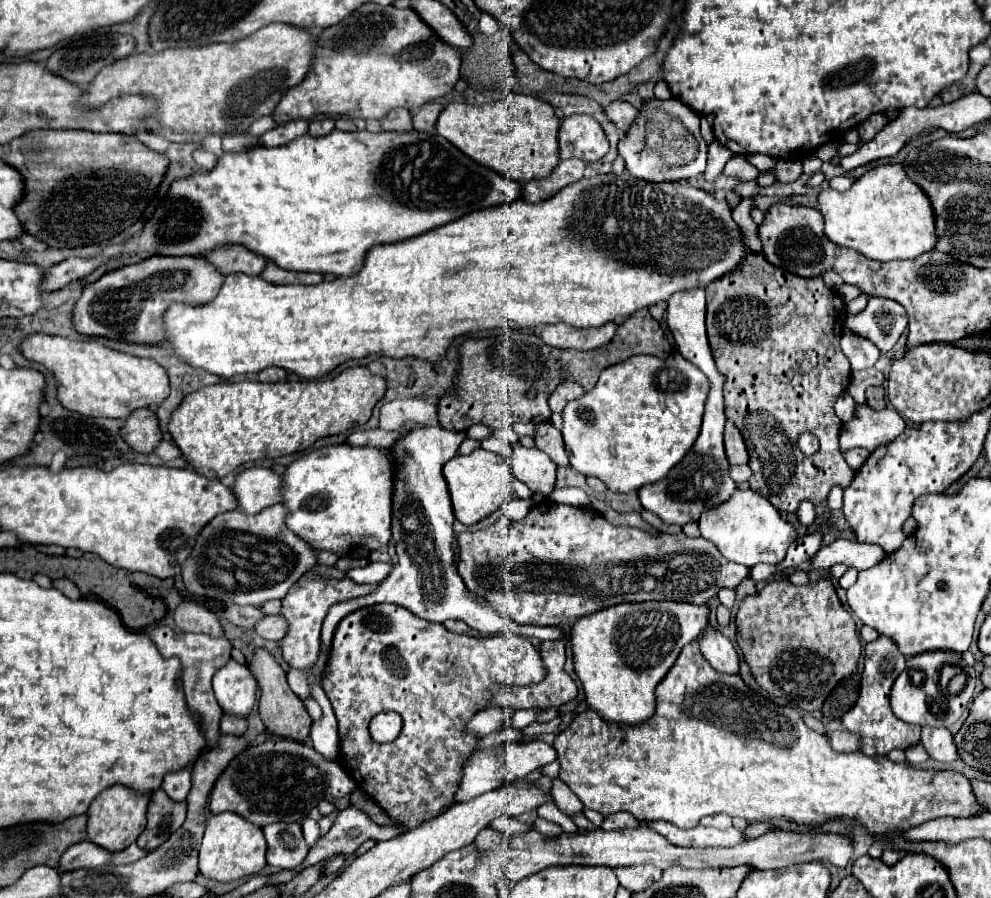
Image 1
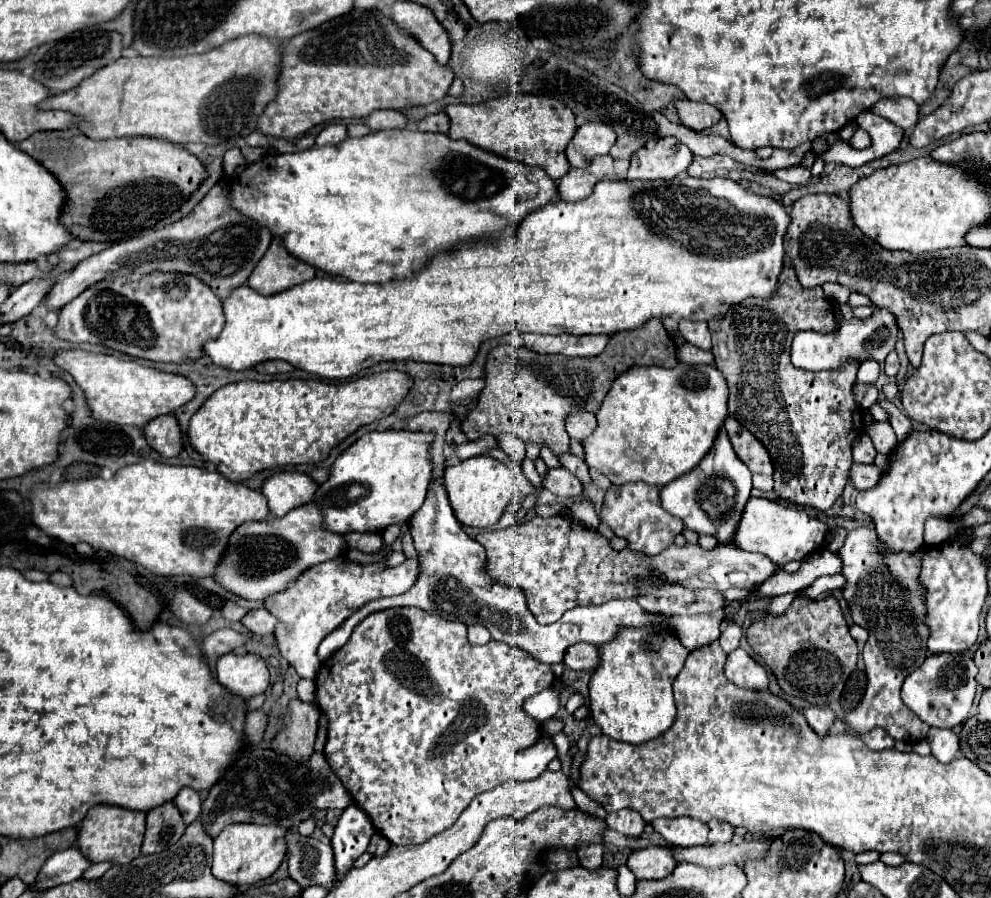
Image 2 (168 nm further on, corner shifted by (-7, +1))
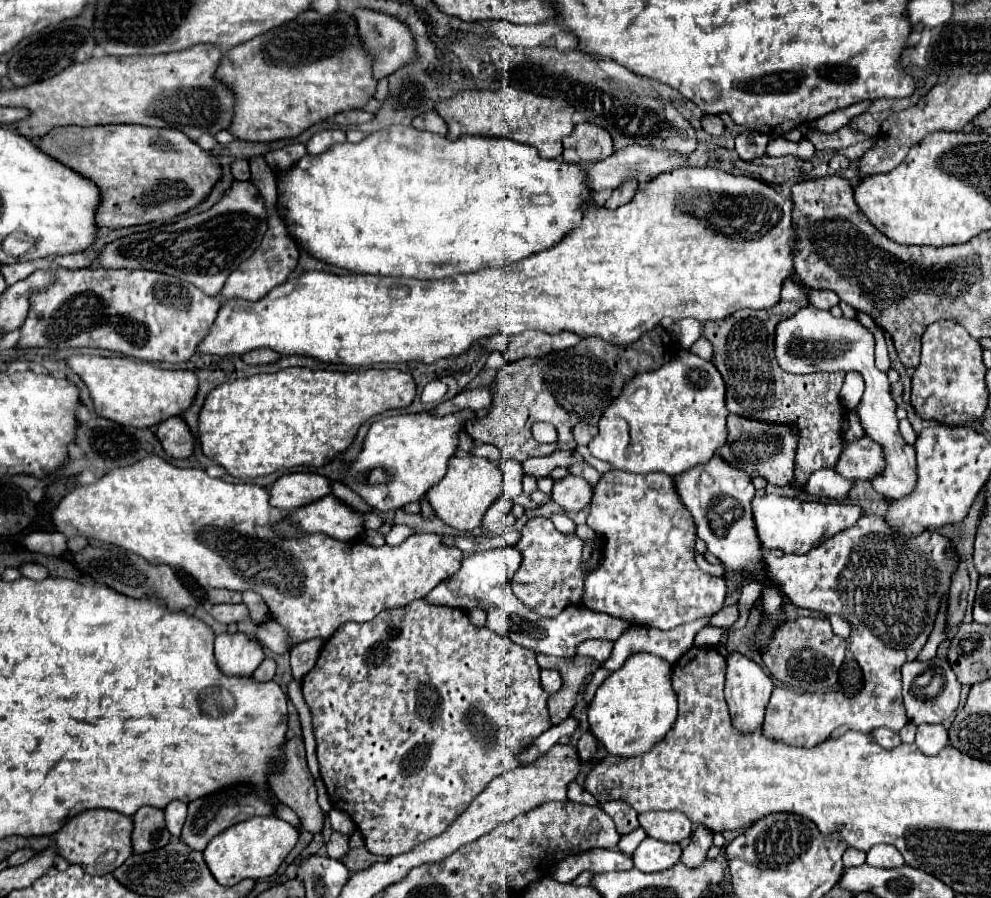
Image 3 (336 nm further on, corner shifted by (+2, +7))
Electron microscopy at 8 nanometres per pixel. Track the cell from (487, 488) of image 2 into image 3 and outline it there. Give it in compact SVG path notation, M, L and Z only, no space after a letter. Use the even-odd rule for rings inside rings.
M452 456L448 460L446 476L428 490L426 498L434 510L434 514L448 526L456 530L474 530L482 524L486 510L498 500L502 494L502 472L498 464L488 458L478 456Z

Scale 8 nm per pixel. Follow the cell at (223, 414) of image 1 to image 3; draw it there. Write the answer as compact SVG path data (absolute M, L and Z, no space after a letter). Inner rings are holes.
M284 368L276 374L260 374L224 382L212 390L200 412L202 452L236 478L258 478L294 466L324 466L336 454L350 448L358 428L372 416L394 408L406 408L416 396L416 384L408 372L364 370L332 372L310 368Z

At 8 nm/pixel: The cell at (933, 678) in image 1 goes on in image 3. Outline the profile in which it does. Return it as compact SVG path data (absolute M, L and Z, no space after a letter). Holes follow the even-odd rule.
M932 658L928 662L914 660L902 666L902 696L904 696L904 708L908 714L908 720L914 726L938 724L958 708L960 682L954 678L954 672L950 670L948 660L944 658Z

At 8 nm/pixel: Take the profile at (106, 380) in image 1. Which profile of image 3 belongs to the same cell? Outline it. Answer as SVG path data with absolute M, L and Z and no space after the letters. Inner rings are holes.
M80 354L68 360L68 366L88 386L96 414L122 426L152 428L160 422L186 412L198 392L198 378L192 370L166 370L144 360L126 356L90 356Z

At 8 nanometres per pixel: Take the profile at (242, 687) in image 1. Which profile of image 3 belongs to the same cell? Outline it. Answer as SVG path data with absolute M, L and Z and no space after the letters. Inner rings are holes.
M244 632L218 634L214 642L214 654L220 670L230 676L252 676L264 660L262 644Z

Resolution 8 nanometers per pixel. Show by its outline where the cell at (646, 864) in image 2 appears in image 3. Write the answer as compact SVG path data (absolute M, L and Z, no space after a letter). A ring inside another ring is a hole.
M644 838L642 844L634 852L634 866L642 872L658 872L666 870L680 862L682 848L680 844L666 844L662 840Z

